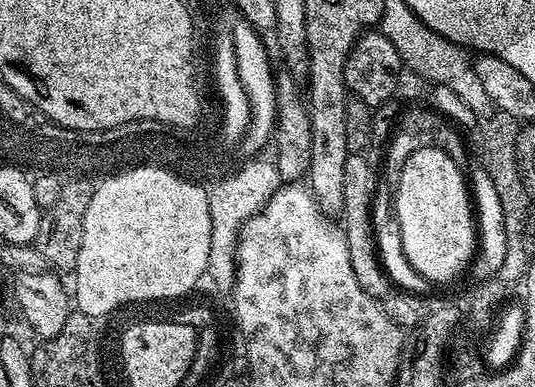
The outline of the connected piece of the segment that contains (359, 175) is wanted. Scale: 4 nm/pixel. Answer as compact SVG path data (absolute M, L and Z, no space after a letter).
M362 154L347 155L344 162L344 206L341 219L346 219L344 231L348 242L348 262L352 262L352 274L356 274L356 282L360 282L360 290L368 294L373 300L381 301L390 295L392 281L382 267L378 254L378 241L374 235L374 220L370 216L370 203L374 200L374 187L378 184L378 176L372 165Z

